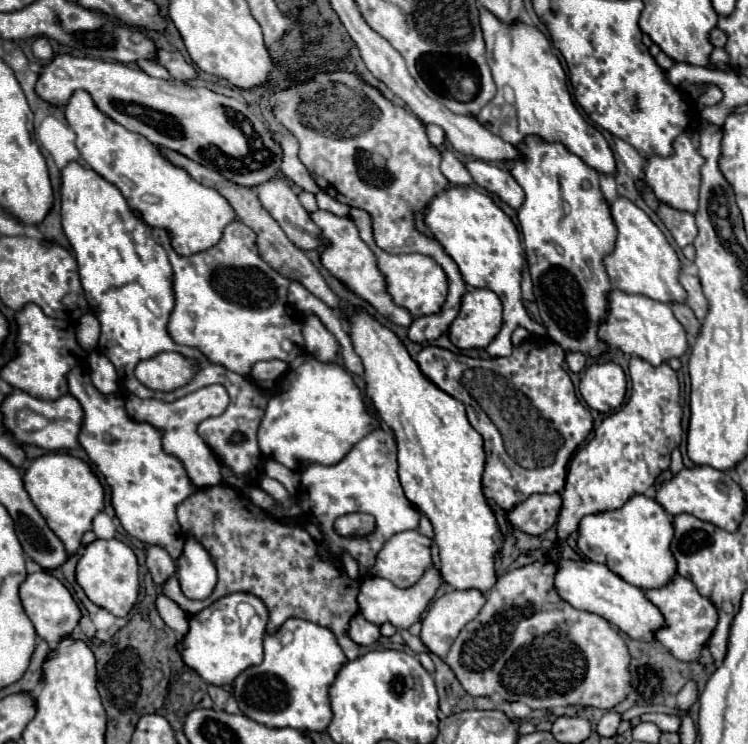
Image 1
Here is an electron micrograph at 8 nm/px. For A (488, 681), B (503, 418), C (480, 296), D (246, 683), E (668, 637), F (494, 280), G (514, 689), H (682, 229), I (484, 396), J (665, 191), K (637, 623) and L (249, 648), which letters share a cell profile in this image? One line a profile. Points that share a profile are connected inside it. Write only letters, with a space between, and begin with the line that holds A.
A G
B I
C
D
E
F
H
J
K
L

